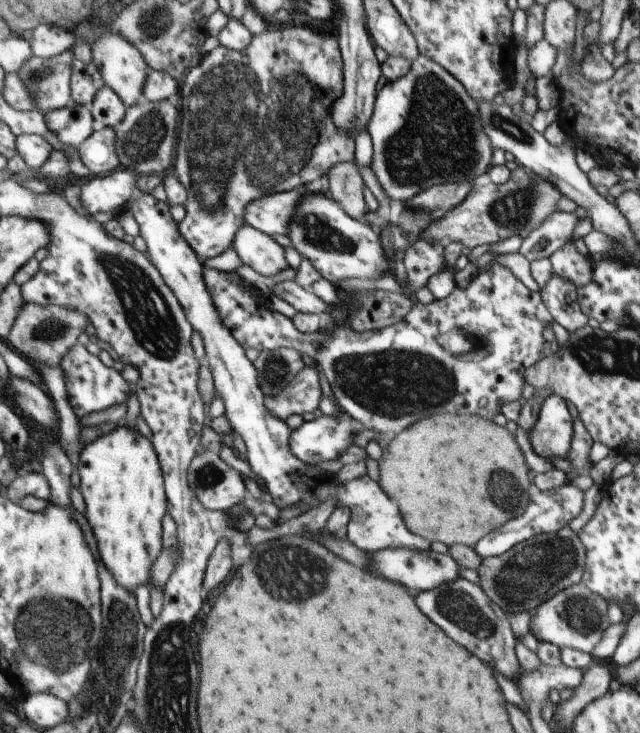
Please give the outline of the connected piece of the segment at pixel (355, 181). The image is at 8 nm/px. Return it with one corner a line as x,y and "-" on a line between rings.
347,162
334,165
327,172
327,177
330,198
336,201
353,219
363,222
363,216
369,209
364,201
364,195
362,195
364,181
362,181
362,176
356,163

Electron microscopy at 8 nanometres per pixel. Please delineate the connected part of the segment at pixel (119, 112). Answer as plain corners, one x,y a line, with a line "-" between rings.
108,85
94,95
91,115
106,127
116,128
126,114
124,103

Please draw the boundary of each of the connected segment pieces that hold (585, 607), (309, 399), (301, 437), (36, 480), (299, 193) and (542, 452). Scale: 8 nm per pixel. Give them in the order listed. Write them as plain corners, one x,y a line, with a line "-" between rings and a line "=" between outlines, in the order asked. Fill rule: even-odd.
582,582
561,590
554,597
535,607
529,624
532,634
538,641
559,646
560,649
570,647
592,653
602,640
606,629
612,625
608,617
607,600
593,593
=
305,366
278,395
264,396
269,414
285,422
291,414
314,412
319,407
322,396
318,374
320,371
320,368
=
341,412
339,416
322,415
315,421
304,421
299,428
293,430
289,447
300,460
309,465
317,465
320,462
336,460
352,444
354,434
362,429
362,425
359,425
348,413
=
21,472
4,490
4,494
12,501
20,502
27,496
49,501
51,495
50,482
40,473
=
304,186
296,187
289,191
268,191
268,195
253,201
247,206
245,221
251,227
265,232
270,236
274,236
274,234
284,234
288,236
291,232
290,223
292,222
295,210
301,198
306,194
307,191
=
556,394
542,403
539,415
529,430
533,451
546,459
566,459
573,439
573,416
566,401

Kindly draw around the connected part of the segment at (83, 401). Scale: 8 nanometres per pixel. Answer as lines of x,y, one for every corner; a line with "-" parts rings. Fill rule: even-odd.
81,344
74,345
64,355
60,366
66,382
68,402
78,420
84,415
107,409
112,405
126,403
130,397
132,384
122,377
116,366
112,368
104,366
98,360
98,356
92,356

